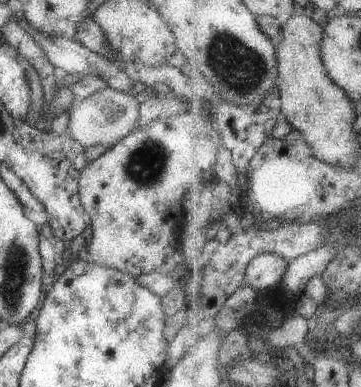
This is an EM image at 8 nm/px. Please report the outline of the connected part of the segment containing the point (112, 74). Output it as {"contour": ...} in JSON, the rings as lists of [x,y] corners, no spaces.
{"contour":[[[25,18],[17,20],[18,26],[23,28],[41,48],[48,62],[61,74],[91,74],[101,78],[108,86],[121,91],[127,84],[132,83],[114,64],[108,62],[99,54],[88,50],[74,38],[53,37],[36,30]]]}

